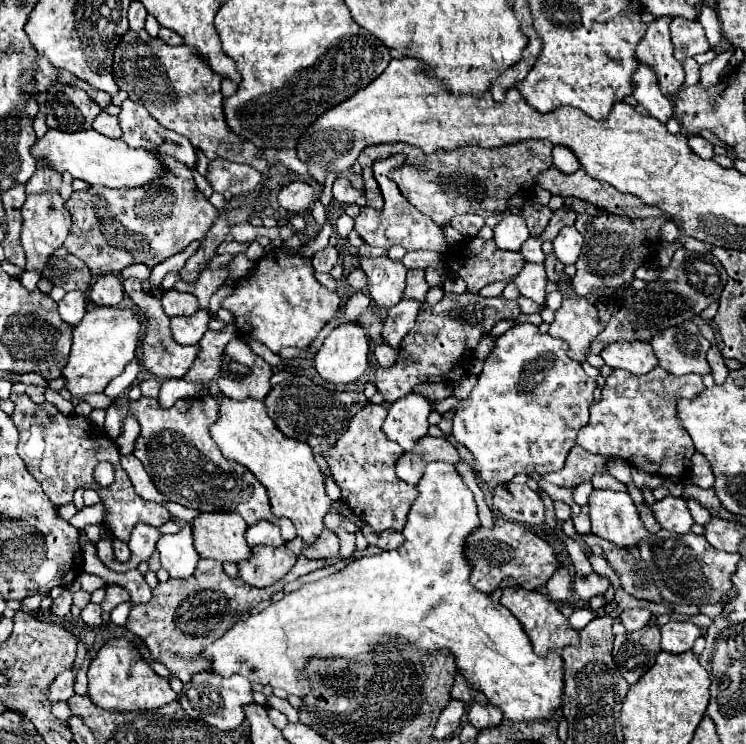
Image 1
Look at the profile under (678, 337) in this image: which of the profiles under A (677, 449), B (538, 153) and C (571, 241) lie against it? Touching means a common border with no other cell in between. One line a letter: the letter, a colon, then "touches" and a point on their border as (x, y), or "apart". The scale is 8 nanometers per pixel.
A: touches (678, 375)
B: apart
C: apart

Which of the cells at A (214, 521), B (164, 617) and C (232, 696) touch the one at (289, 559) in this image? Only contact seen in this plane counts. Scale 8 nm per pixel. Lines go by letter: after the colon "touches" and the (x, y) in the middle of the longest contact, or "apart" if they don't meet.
A: touches (249, 559)
B: touches (248, 583)
C: apart

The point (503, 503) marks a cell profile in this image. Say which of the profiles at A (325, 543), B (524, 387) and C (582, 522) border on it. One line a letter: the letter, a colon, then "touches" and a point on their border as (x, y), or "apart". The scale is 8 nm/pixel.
A: apart
B: touches (500, 485)
C: apart

